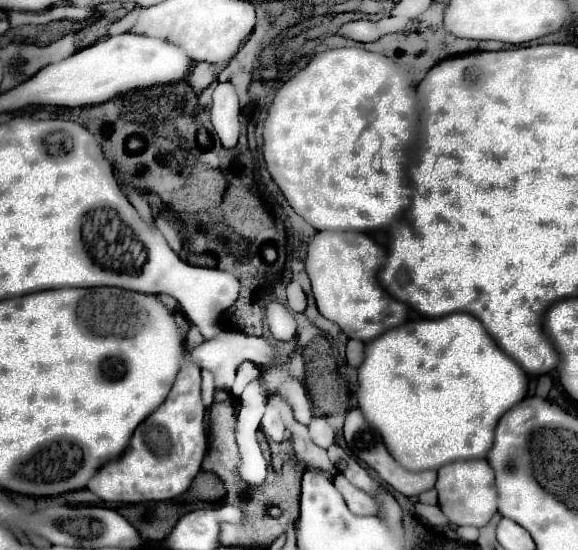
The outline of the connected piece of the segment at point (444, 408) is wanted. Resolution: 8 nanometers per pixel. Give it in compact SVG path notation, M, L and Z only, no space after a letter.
M457 312L443 318L411 320L405 326L393 328L379 338L365 344L365 360L359 366L357 402L365 420L377 428L385 446L395 460L413 472L439 466L413 466L413 464L449 464L457 460L485 458L491 450L495 424L503 412L511 410L527 396L527 374L507 356L479 320L471 314Z

